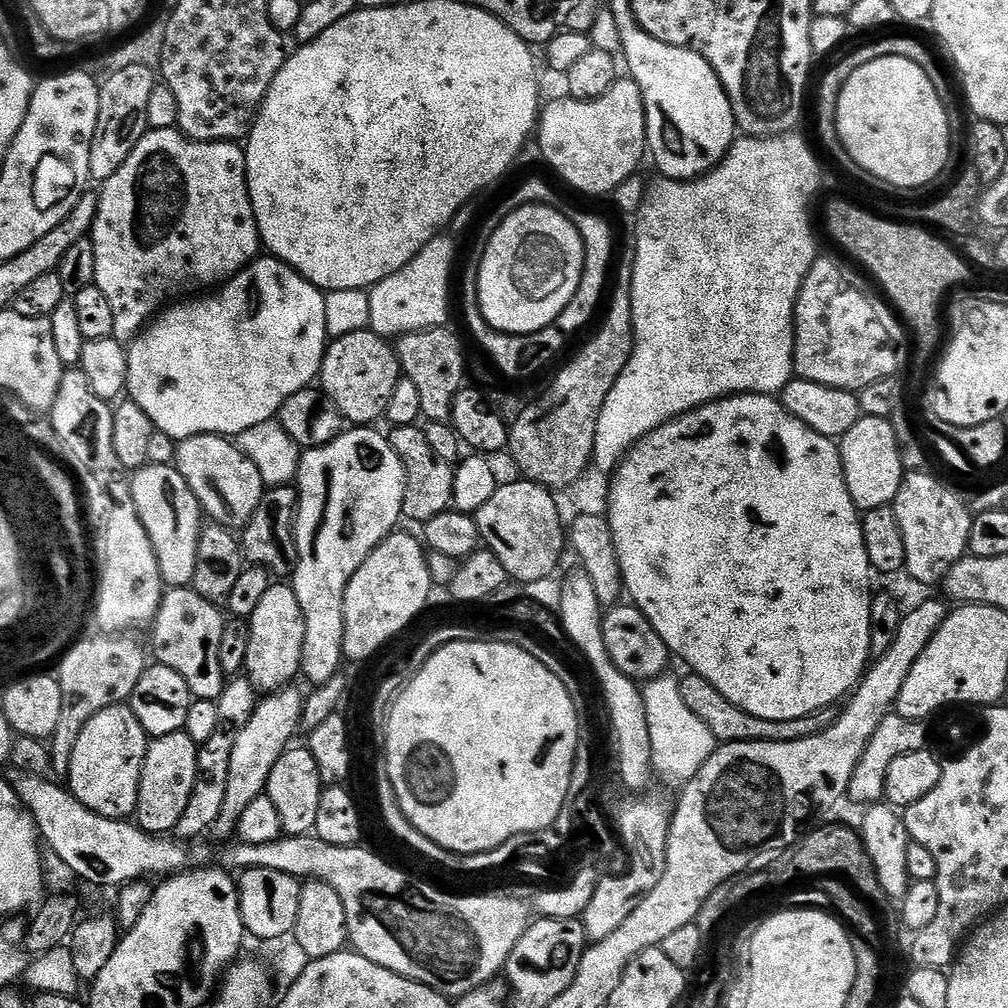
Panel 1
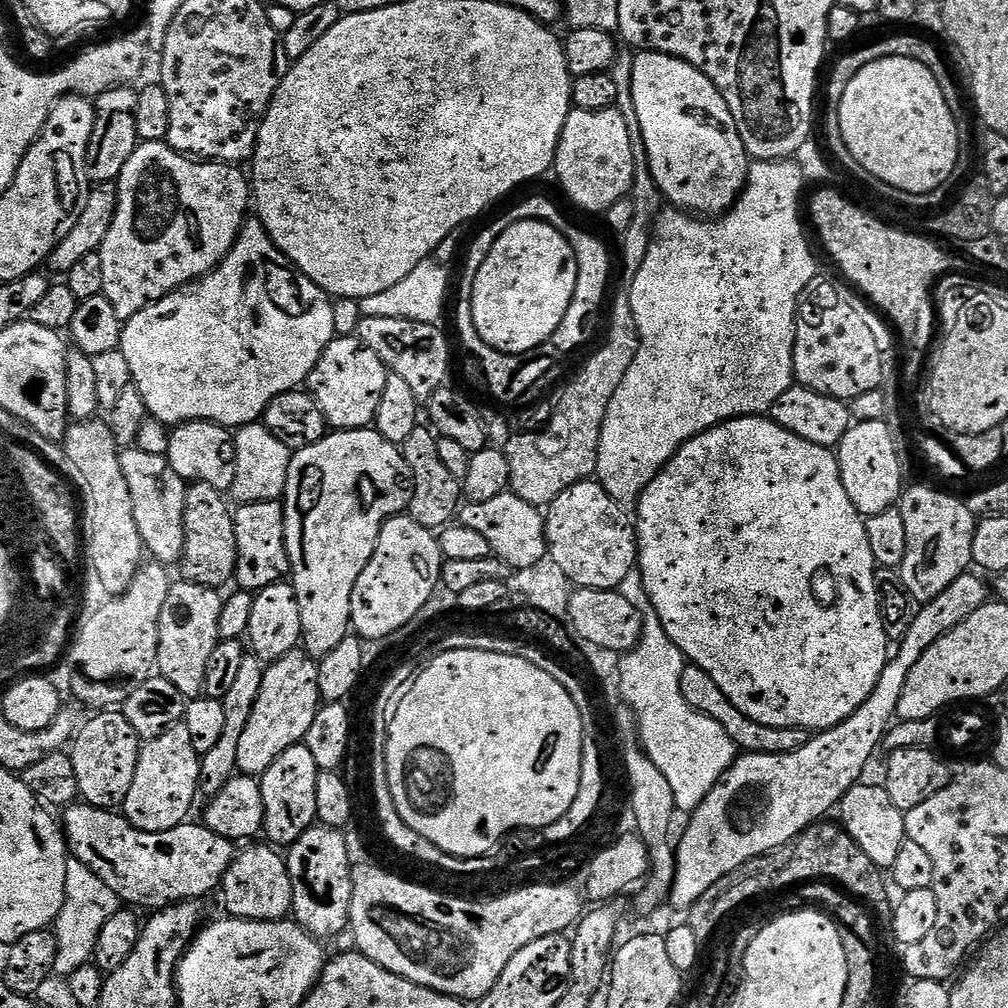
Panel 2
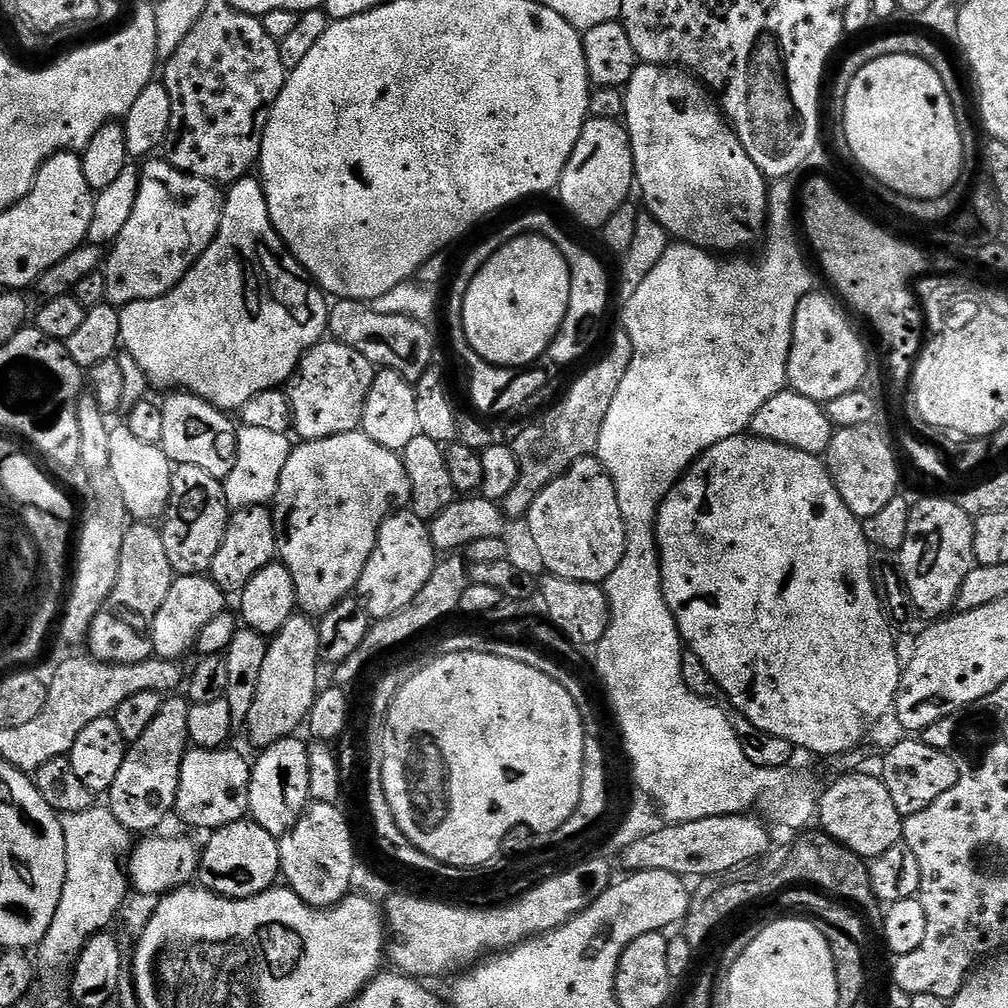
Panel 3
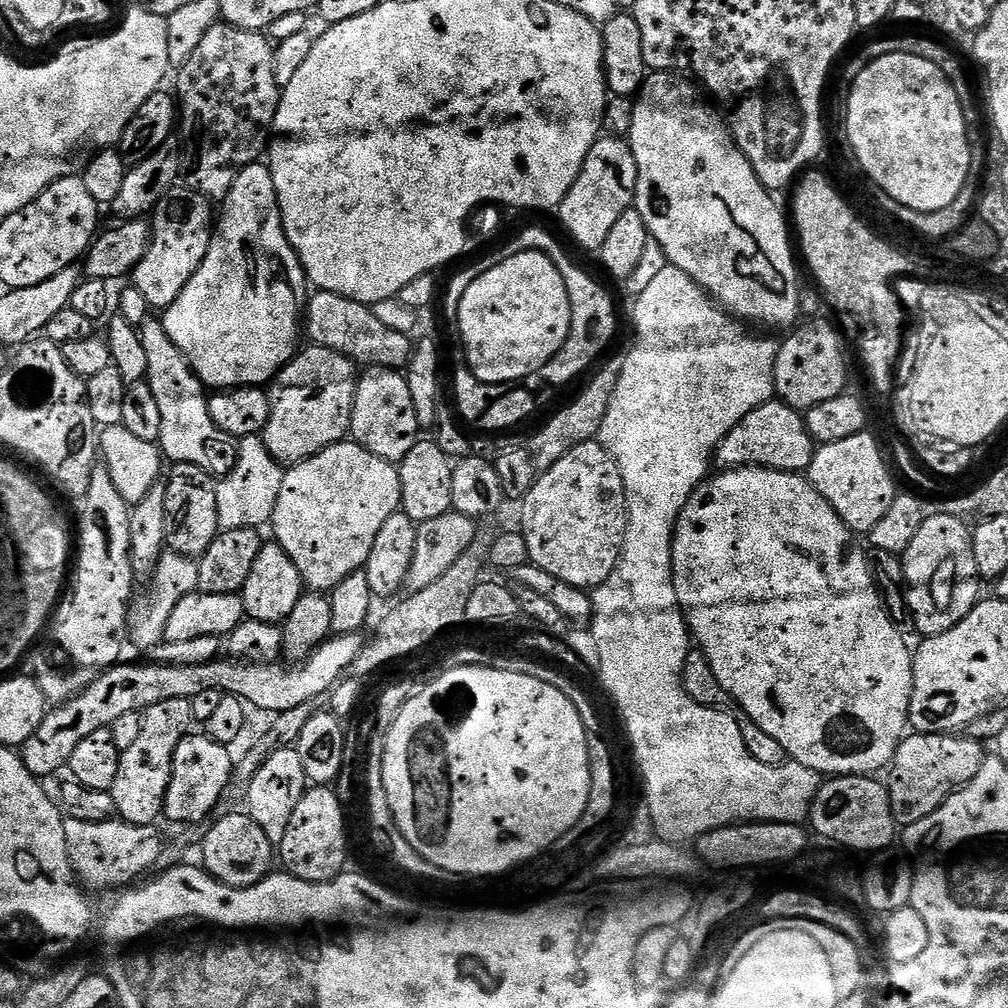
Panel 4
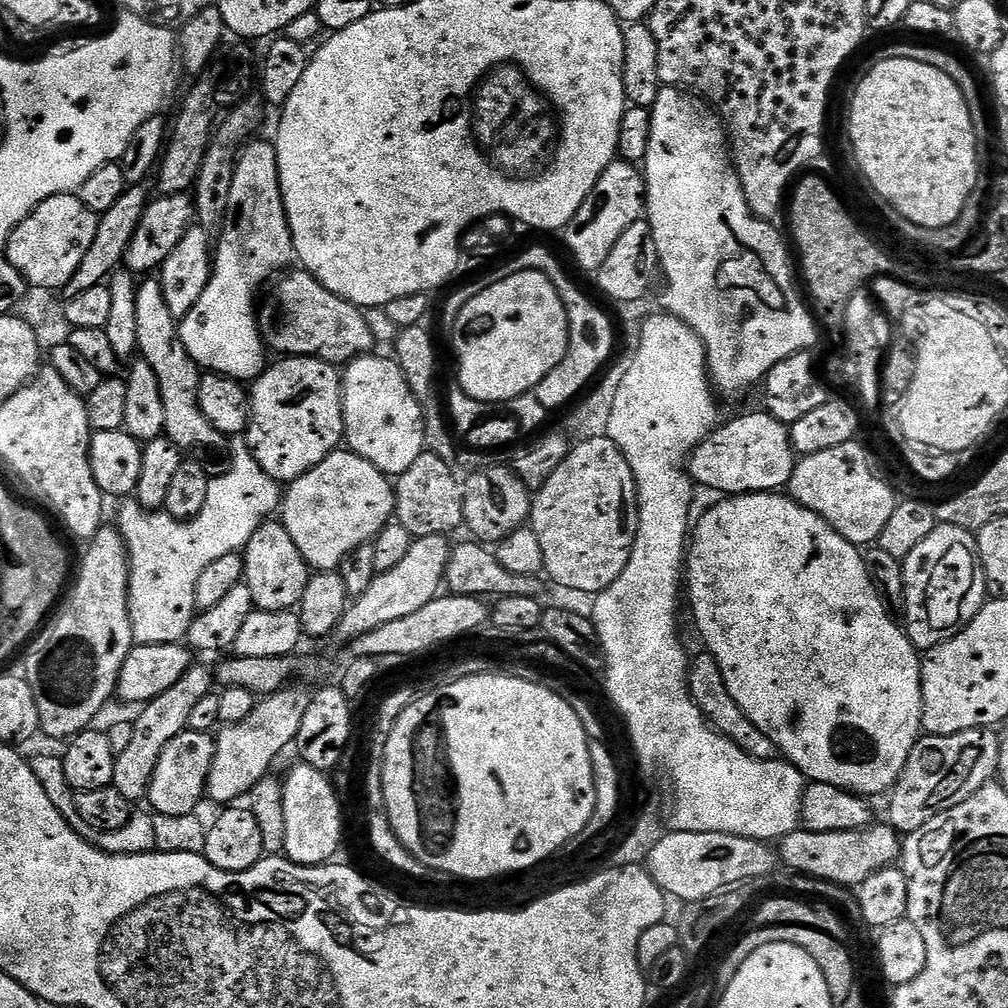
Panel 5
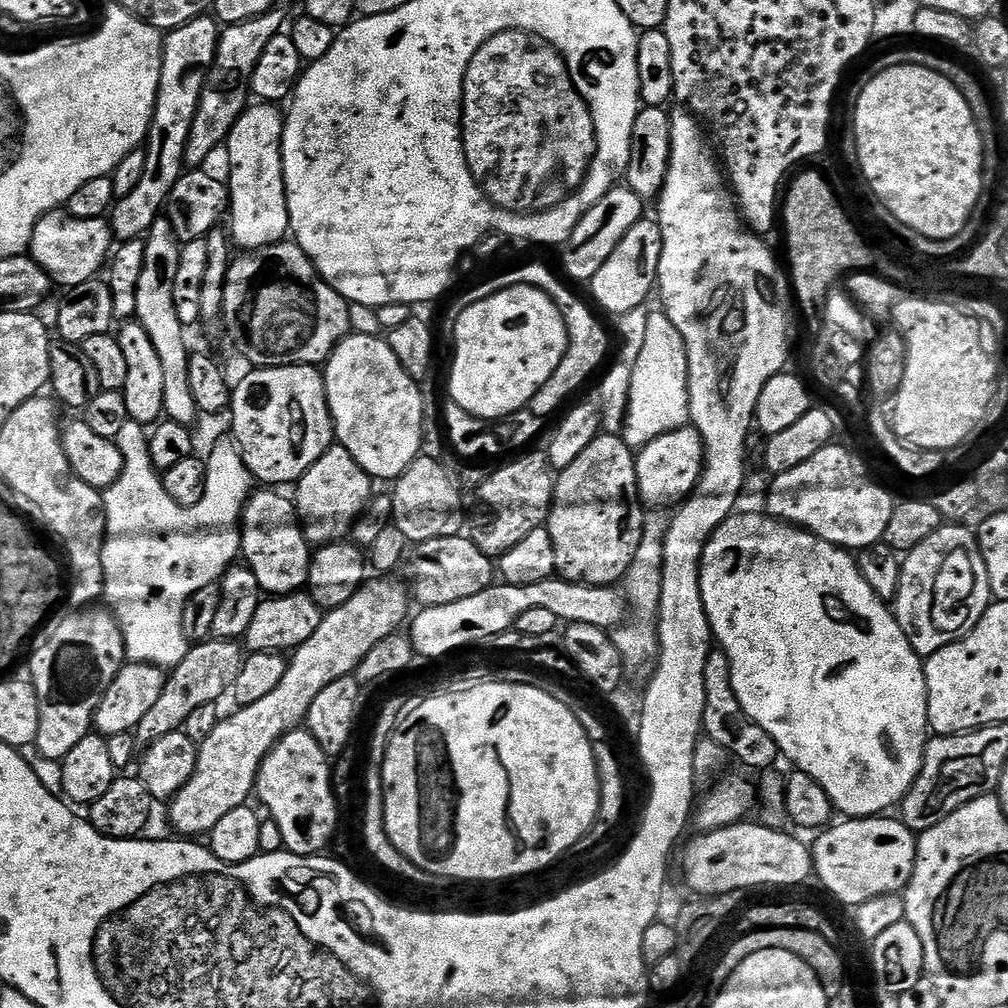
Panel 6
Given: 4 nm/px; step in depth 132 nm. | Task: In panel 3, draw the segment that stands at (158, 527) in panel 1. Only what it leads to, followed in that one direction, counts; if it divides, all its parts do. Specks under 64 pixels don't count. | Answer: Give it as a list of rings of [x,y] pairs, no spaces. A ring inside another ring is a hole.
[[[127,426],[113,427],[110,434],[110,470],[114,470],[114,478],[133,521],[156,522],[163,517],[172,493],[174,465],[159,444],[142,442],[135,434],[130,434]]]

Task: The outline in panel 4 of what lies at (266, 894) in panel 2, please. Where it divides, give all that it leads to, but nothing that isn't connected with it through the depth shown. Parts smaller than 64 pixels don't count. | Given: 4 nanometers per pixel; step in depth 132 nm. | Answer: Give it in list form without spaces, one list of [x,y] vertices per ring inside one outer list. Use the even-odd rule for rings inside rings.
[[[251,816],[222,818],[212,826],[212,829],[204,832],[202,845],[202,864],[208,875],[232,888],[249,888],[273,871],[274,845],[266,838],[266,834],[262,834],[262,826],[255,824]]]

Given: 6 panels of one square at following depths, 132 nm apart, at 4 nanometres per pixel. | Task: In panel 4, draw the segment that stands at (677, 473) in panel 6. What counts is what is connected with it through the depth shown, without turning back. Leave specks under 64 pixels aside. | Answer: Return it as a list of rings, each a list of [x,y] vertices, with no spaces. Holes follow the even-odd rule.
[[[773,398],[770,402],[758,406],[758,410],[746,414],[746,418],[742,418],[742,422],[738,422],[738,426],[734,426],[734,430],[730,430],[726,438],[722,438],[716,448],[714,460],[724,470],[755,466],[804,474],[812,465],[817,447],[803,415],[783,400]]]

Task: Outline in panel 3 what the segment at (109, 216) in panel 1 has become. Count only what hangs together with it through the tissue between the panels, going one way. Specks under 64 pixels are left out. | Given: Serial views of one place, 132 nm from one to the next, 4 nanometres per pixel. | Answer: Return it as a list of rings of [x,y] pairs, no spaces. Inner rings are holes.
[[[152,158],[145,164],[148,165],[143,165],[142,168],[134,214],[130,214],[130,222],[126,222],[122,234],[118,234],[118,238],[111,244],[109,252],[112,253],[109,256],[107,253],[102,264],[106,278],[105,301],[119,309],[126,307],[130,302],[158,298],[174,290],[174,286],[178,286],[178,282],[196,265],[198,258],[210,246],[222,222],[226,196],[217,185],[178,170],[164,158]]]

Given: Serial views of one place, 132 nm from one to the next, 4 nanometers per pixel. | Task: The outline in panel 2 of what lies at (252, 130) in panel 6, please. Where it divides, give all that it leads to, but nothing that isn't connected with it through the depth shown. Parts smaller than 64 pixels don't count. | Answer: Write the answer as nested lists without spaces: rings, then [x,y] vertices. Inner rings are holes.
[[[249,218],[244,221],[234,246],[217,268],[207,272],[199,280],[194,280],[191,284],[186,284],[176,292],[170,293],[166,298],[146,306],[146,310],[134,314],[134,318],[124,321],[119,350],[122,354],[126,354],[126,363],[130,366],[133,385],[138,390],[138,394],[142,394],[142,402],[146,402],[151,419],[160,420],[169,426],[188,424],[192,420],[209,420],[212,424],[220,424],[223,428],[235,430],[257,423],[263,417],[266,406],[270,406],[270,402],[274,402],[278,394],[297,391],[307,381],[318,358],[322,358],[326,346],[337,337],[332,306],[333,301],[328,293],[322,291],[309,276],[302,274],[289,256],[272,241],[270,234],[264,228],[264,223],[259,218]]]

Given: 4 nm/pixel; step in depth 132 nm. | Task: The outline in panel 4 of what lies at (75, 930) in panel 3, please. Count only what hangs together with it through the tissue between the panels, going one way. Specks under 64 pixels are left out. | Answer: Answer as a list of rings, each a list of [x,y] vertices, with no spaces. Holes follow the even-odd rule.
[[[67,817],[63,833],[68,858],[79,881],[87,887],[108,888],[116,884],[125,885],[131,881],[130,878],[151,869],[164,843],[158,829],[157,825],[128,824],[119,818],[86,822]]]

